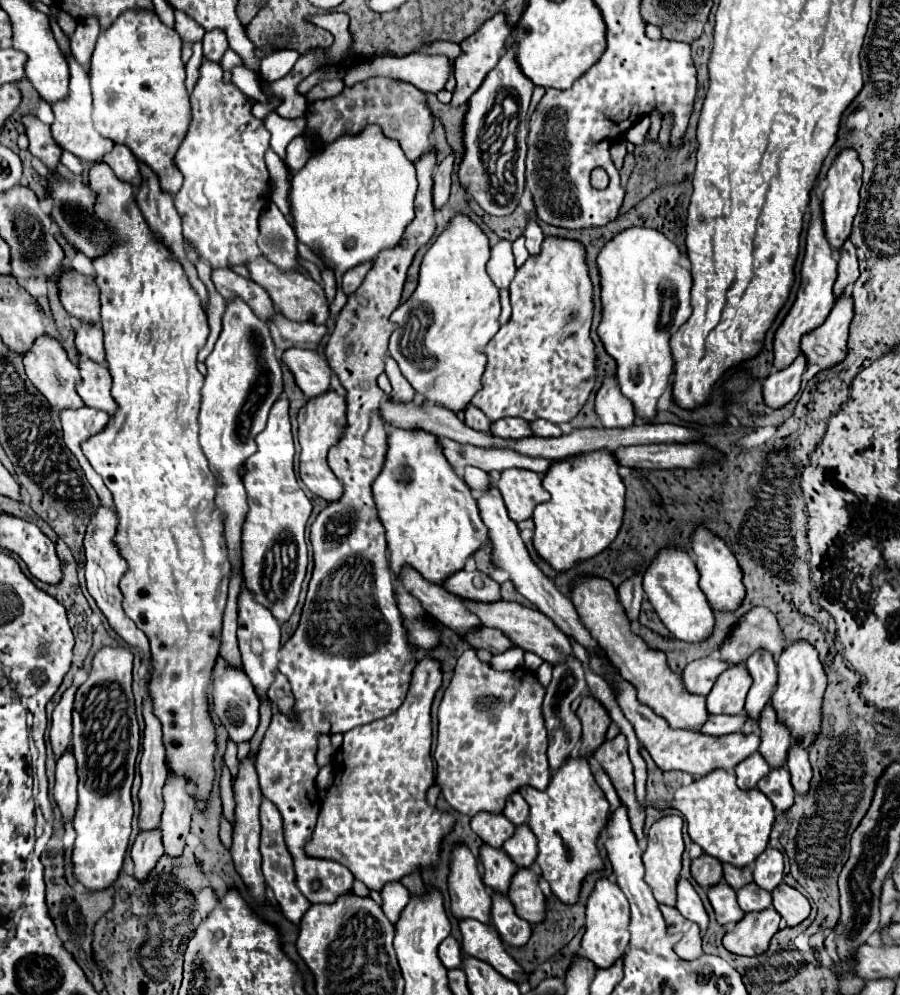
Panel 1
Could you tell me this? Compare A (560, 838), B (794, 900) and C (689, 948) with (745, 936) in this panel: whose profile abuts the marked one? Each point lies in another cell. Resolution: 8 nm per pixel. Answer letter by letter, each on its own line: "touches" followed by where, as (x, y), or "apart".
A: apart
B: touches (776, 911)
C: apart

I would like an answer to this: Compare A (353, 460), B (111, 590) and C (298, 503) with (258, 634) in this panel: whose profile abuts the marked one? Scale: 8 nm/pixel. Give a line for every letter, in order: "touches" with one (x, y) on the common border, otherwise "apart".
A: touches (278, 658)
B: apart
C: touches (262, 604)

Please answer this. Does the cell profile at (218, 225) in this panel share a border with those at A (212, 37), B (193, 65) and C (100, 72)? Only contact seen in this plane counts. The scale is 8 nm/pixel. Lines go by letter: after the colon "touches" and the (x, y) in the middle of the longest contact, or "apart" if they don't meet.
A: touches (211, 60)
B: touches (198, 77)
C: touches (181, 144)

